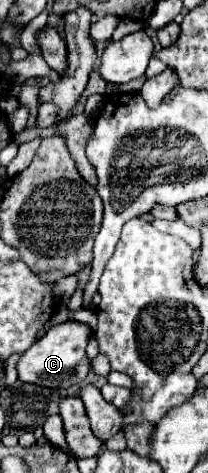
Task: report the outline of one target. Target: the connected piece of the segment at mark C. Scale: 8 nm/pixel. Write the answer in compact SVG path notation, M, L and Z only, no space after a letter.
M66 321L60 325L52 325L42 335L42 339L38 339L32 347L28 347L20 355L16 363L18 381L40 385L40 387L54 387L54 389L72 387L72 385L82 383L90 371L90 361L86 357L86 345L88 345L90 335L92 335L92 329L78 321Z

